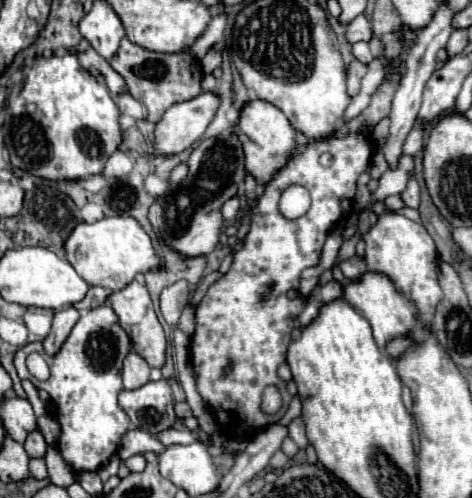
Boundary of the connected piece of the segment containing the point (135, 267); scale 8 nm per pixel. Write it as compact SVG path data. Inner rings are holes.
M104 218L94 224L78 224L64 244L68 262L78 270L78 274L92 286L104 286L110 290L126 288L136 274L146 274L162 268L162 258L154 250L152 238L144 232L134 218Z

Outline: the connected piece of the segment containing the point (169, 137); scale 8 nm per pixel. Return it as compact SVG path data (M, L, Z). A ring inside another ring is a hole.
M202 92L192 100L170 106L170 110L166 110L162 120L156 124L154 152L158 156L172 156L190 148L202 138L218 106L220 96L216 92Z

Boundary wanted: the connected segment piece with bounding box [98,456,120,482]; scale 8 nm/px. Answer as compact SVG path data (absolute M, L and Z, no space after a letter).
M112 456L112 458L110 458L110 460L108 460L100 470L98 470L102 482L106 482L110 476L116 476L118 466L120 466L120 458L118 458L118 456Z

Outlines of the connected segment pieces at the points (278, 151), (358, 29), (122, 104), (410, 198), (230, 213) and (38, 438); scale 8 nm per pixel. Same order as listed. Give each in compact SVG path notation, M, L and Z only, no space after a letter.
M252 100L242 108L234 132L238 134L238 138L244 146L246 170L248 170L248 174L252 174L256 178L256 182L260 186L266 186L266 182L270 182L276 176L276 172L282 170L286 166L286 162L294 156L294 152L298 150L296 130L288 122L288 118L276 106L272 106L264 100Z
M360 14L358 18L354 18L350 24L348 24L348 42L358 42L362 38L372 38L372 26L370 22L366 20L364 14Z
M120 94L116 98L116 104L122 114L132 116L134 120L144 120L146 118L146 106L142 106L138 100L134 100L130 94Z
M410 174L408 184L406 184L406 190L402 190L400 198L404 200L406 206L410 206L410 208L418 208L418 204L420 204L420 186L418 186L414 174Z
M238 196L230 198L230 200L222 206L222 214L224 214L224 218L236 218L238 212L240 212L240 198L238 198Z
M32 432L32 434L28 434L28 438L24 442L24 448L32 458L44 458L48 444L46 444L46 440L40 432Z

